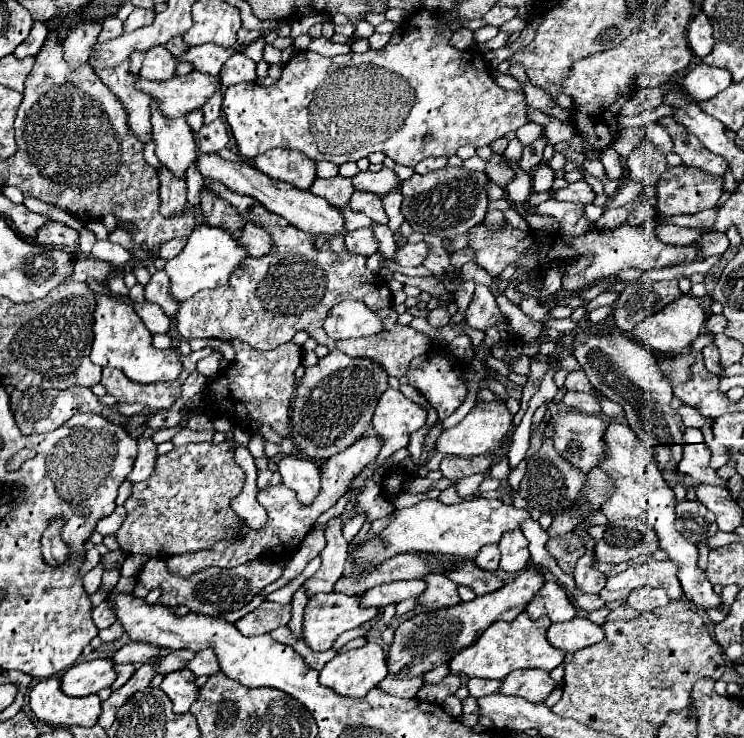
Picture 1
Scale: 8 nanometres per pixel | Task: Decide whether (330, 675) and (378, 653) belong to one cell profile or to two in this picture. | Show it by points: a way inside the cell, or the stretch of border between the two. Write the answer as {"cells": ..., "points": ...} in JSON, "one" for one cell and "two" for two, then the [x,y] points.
{"cells":"one","points":[[354,664]]}

